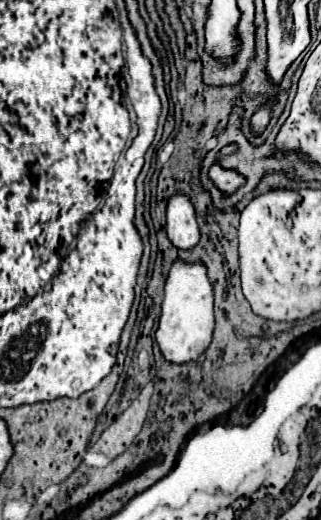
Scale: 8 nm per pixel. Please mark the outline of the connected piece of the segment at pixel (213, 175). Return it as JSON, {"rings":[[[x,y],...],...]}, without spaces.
{"rings":[[[218,161],[210,167],[208,177],[222,191],[222,195],[232,195],[238,187],[242,187],[246,183],[244,175],[240,175],[236,169],[224,169],[224,167],[220,167]]]}

